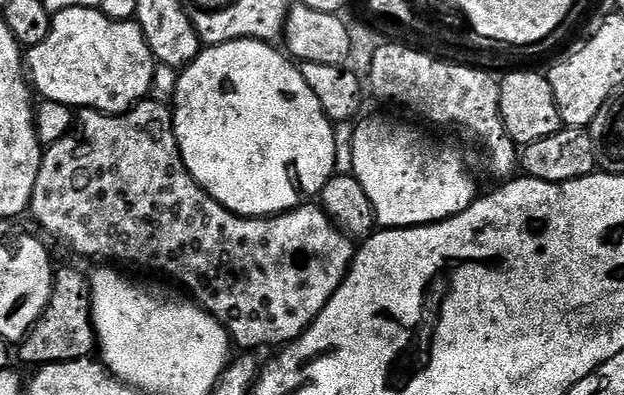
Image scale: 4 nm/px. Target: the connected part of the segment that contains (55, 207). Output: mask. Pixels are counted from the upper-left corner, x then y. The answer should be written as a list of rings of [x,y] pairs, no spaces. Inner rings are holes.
[[[147,98],[137,103],[129,111],[121,115],[103,115],[101,111],[79,110],[76,115],[77,127],[71,130],[56,145],[45,148],[42,152],[40,173],[36,173],[36,189],[32,189],[29,214],[50,235],[55,235],[62,243],[67,243],[78,255],[86,259],[102,259],[98,261],[114,261],[135,263],[138,267],[147,267],[150,271],[159,271],[162,275],[171,275],[178,283],[183,283],[191,291],[193,302],[205,309],[209,315],[214,315],[216,321],[224,325],[230,334],[233,346],[238,349],[258,349],[254,347],[281,348],[294,339],[299,339],[310,328],[315,317],[328,305],[330,298],[340,289],[346,274],[354,263],[356,254],[355,240],[340,230],[326,212],[318,205],[303,205],[294,211],[286,211],[282,215],[272,215],[261,219],[247,219],[244,215],[237,215],[224,205],[220,205],[212,196],[196,182],[188,173],[174,136],[174,117],[171,108],[165,103],[158,103],[155,99]]]

